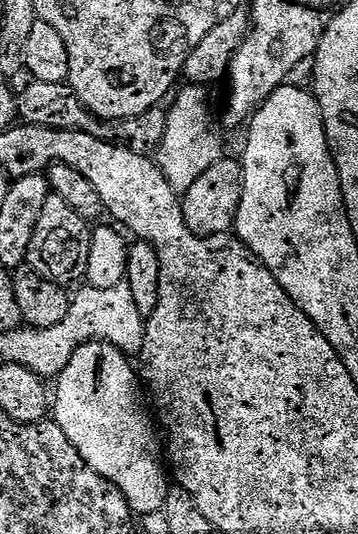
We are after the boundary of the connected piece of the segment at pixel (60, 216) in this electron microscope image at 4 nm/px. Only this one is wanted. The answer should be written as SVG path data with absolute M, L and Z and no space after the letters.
M50 196L46 200L42 216L38 216L38 228L30 240L27 265L46 280L65 288L71 287L71 282L76 282L79 278L81 281L87 275L91 243L92 230L89 223L78 216L78 212L74 212L66 200Z

